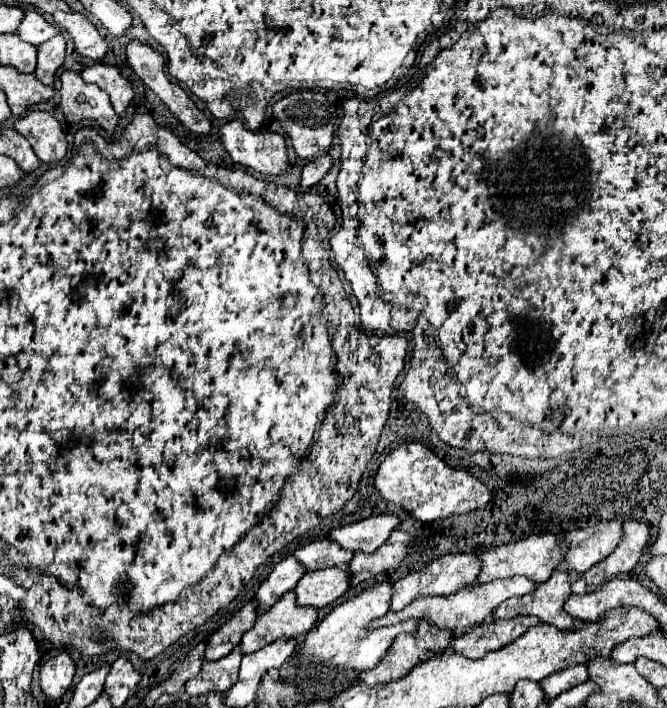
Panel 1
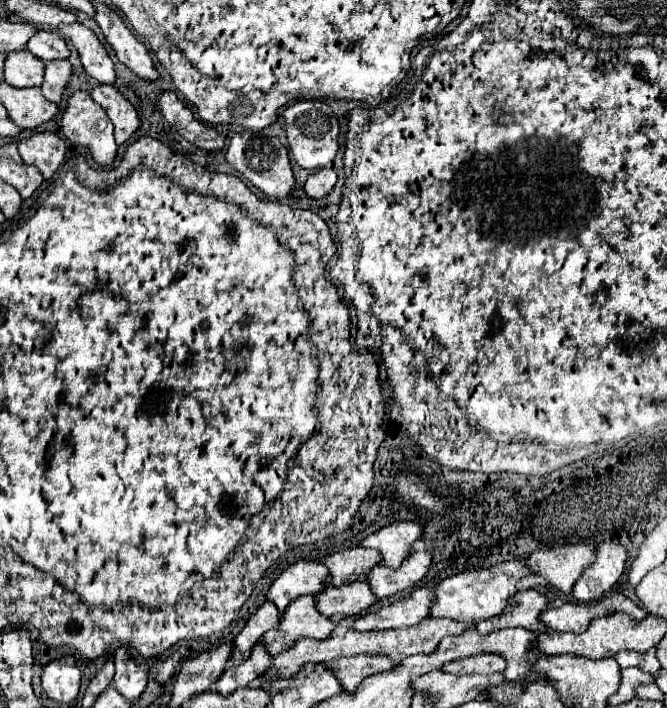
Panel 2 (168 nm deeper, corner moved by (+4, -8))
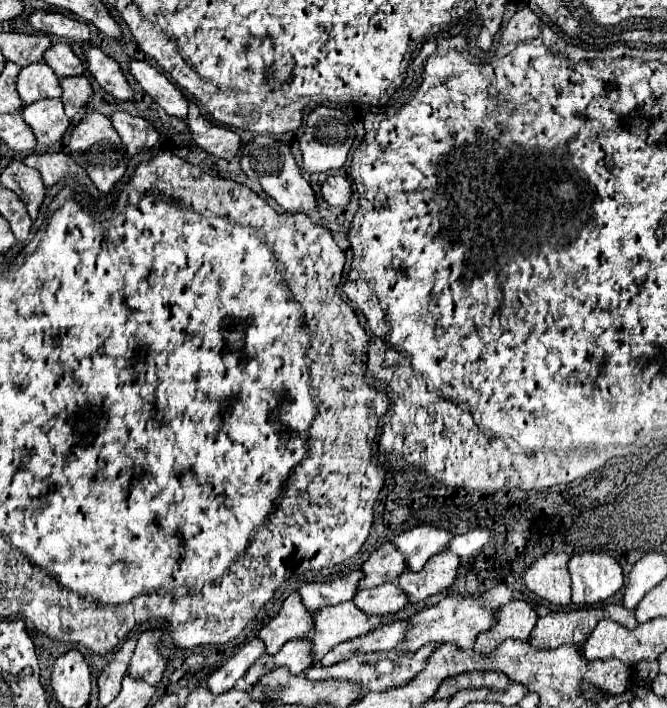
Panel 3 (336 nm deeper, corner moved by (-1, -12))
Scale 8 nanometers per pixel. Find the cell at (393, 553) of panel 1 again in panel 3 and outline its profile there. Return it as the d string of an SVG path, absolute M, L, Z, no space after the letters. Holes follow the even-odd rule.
M447 550L431 558L423 570L403 572L397 584L409 594L411 602L421 602L429 596L449 590L457 578L457 568L459 568L459 556Z

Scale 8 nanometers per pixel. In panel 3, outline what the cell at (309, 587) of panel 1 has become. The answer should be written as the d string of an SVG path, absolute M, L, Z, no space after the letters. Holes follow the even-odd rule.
M391 582L371 590L359 590L353 602L369 616L385 616L403 610L409 604L409 598L395 582Z

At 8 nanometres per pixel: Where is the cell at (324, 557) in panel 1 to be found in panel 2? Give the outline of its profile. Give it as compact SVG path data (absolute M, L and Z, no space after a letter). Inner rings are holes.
M354 546L354 548L344 548L340 552L326 554L320 558L320 562L326 564L330 572L328 584L340 586L340 584L364 580L366 572L380 562L380 556L372 548Z

